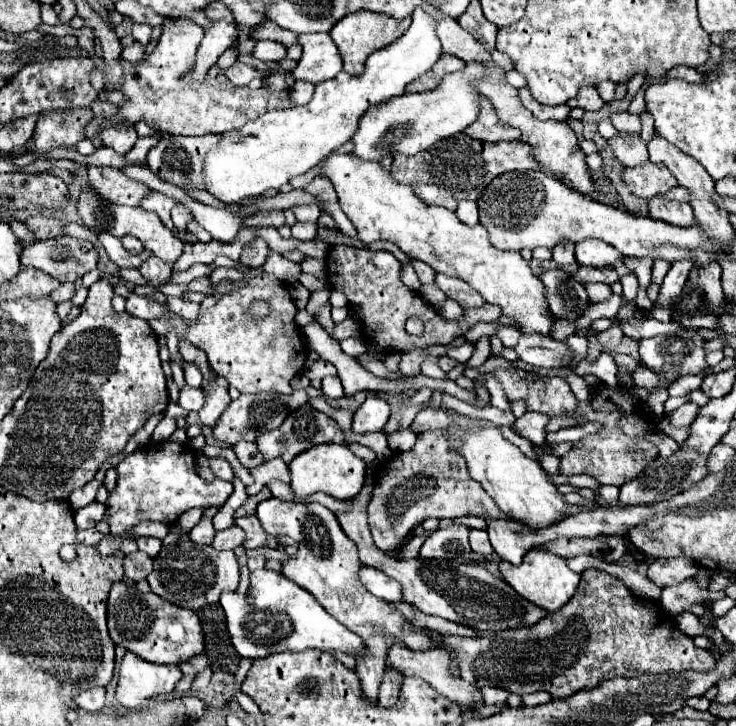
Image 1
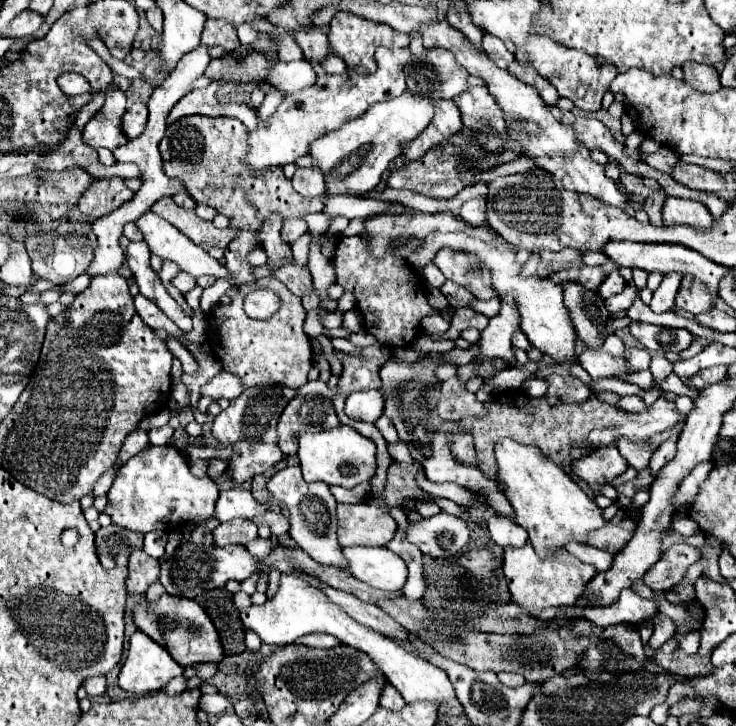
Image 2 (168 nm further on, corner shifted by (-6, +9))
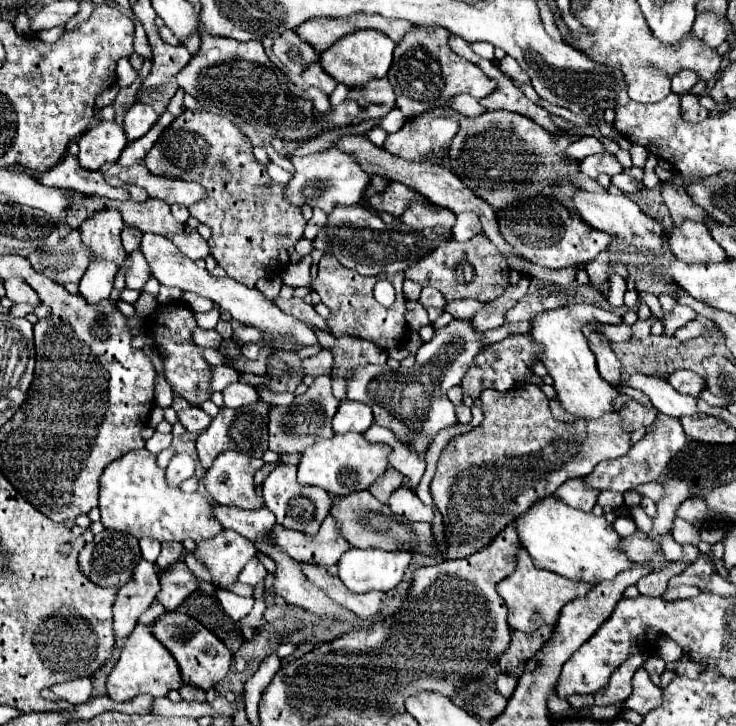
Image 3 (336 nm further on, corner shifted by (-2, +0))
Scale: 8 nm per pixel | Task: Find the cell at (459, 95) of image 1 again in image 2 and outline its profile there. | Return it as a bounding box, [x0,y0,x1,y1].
[310,90,436,196]

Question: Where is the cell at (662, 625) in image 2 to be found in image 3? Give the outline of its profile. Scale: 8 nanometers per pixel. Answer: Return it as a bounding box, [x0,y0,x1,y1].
[568,653,646,709]

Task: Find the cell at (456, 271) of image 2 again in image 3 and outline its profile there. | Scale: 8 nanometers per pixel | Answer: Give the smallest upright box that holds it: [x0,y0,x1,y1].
[404,233,510,303]

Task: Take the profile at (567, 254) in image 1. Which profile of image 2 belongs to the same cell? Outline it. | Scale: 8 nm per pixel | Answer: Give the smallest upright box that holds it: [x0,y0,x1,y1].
[580,250,606,266]

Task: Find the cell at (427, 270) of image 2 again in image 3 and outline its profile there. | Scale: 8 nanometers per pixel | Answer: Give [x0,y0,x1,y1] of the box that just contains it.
[418,287,446,309]

